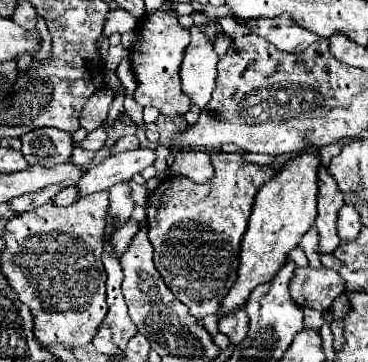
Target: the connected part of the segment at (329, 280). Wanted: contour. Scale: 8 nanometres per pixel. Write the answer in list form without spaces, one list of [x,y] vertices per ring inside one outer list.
[[[302,267],[296,269],[294,277],[290,279],[290,297],[300,307],[310,307],[316,311],[328,311],[332,301],[342,295],[344,283],[342,277],[334,269],[312,269]]]

